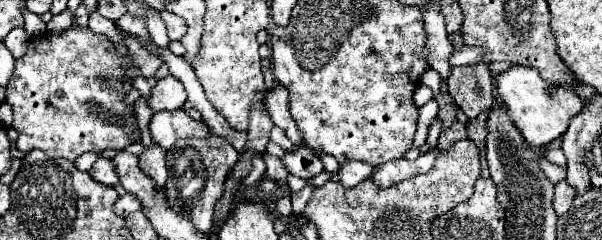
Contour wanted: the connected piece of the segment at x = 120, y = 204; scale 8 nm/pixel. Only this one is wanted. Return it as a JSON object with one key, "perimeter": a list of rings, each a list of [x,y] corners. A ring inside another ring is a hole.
{"perimeter":[[[124,194],[116,204],[114,204],[114,214],[118,216],[128,216],[130,212],[140,210],[140,200],[134,194]]]}

